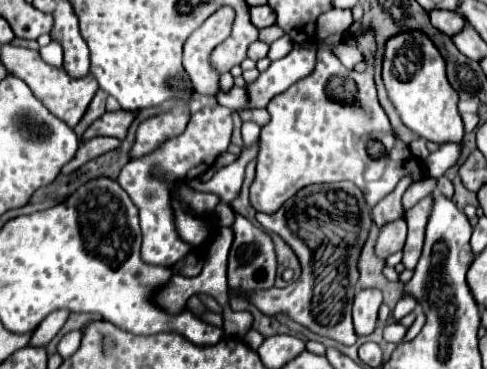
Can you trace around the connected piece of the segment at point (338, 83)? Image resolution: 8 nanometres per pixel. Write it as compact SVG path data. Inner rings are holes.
M355 22L345 33L332 34L326 40L318 42L316 66L314 66L312 74L308 74L298 84L292 84L286 92L274 96L268 102L268 110L266 108L242 108L242 110L238 110L242 122L254 120L258 126L264 126L262 136L260 136L260 150L258 150L258 158L256 158L256 162L258 162L256 164L256 178L250 186L250 202L258 212L266 212L266 214L276 212L290 196L294 196L294 192L298 192L302 186L308 186L308 184L350 180L356 186L360 186L362 192L376 190L372 186L380 184L382 186L380 194L388 194L394 190L398 180L410 172L414 172L416 180L422 178L422 174L424 174L422 162L418 158L412 158L410 150L394 136L394 130L388 122L388 116L384 114L382 106L378 104L372 68L368 68L364 74L358 74L354 70L346 70L334 54L336 44L346 41L354 43L354 39L359 35L361 29L361 24ZM396 142L398 142L398 164L396 162L388 164L390 152L392 152ZM370 162L382 162L382 168L374 170L374 166L372 166L372 170L366 172Z

